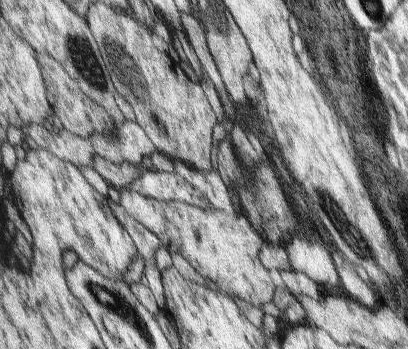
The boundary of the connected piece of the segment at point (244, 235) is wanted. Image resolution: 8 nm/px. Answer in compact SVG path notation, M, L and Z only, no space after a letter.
M132 188L120 192L120 205L133 218L157 233L169 252L182 255L210 285L220 287L230 296L235 295L255 307L271 303L275 288L269 270L259 259L264 241L242 213L233 217L215 208L203 211L180 201L167 203L141 195Z

